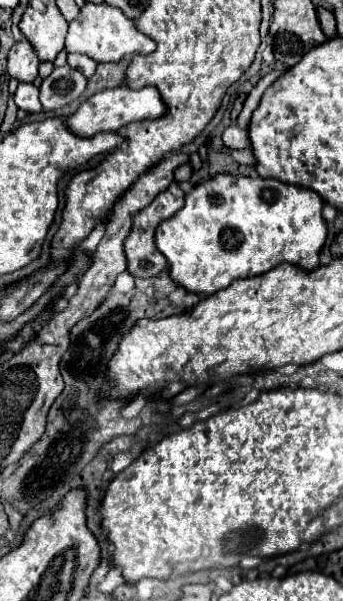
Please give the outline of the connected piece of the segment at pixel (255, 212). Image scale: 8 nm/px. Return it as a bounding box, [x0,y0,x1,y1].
[155,173,327,295]

